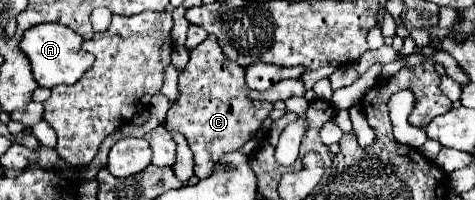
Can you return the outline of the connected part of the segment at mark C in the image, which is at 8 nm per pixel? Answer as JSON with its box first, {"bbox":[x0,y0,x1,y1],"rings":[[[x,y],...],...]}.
{"bbox":[166,35,274,179],"rings":[[[208,35],[190,51],[190,61],[178,79],[178,91],[180,97],[166,115],[166,127],[180,131],[186,137],[194,153],[194,173],[200,179],[206,179],[212,173],[212,165],[222,153],[238,151],[252,139],[274,109],[268,101],[252,101],[248,97],[250,89],[244,81],[244,67],[234,65],[234,61],[222,53],[214,35]]]}

